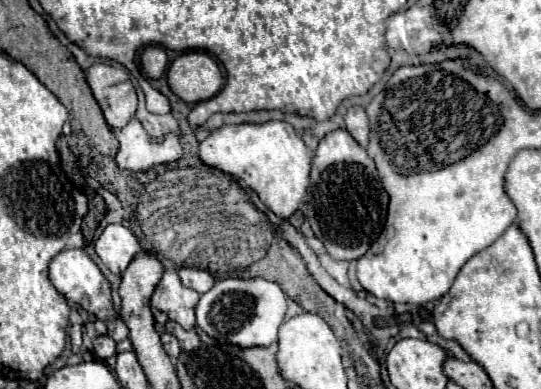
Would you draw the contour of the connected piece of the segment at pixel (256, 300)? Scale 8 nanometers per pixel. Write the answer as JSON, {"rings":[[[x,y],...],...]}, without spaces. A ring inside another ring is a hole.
{"rings":[[[226,278],[200,296],[196,304],[196,326],[210,338],[242,348],[270,346],[278,340],[278,328],[286,314],[286,294],[276,282],[264,278]]]}

